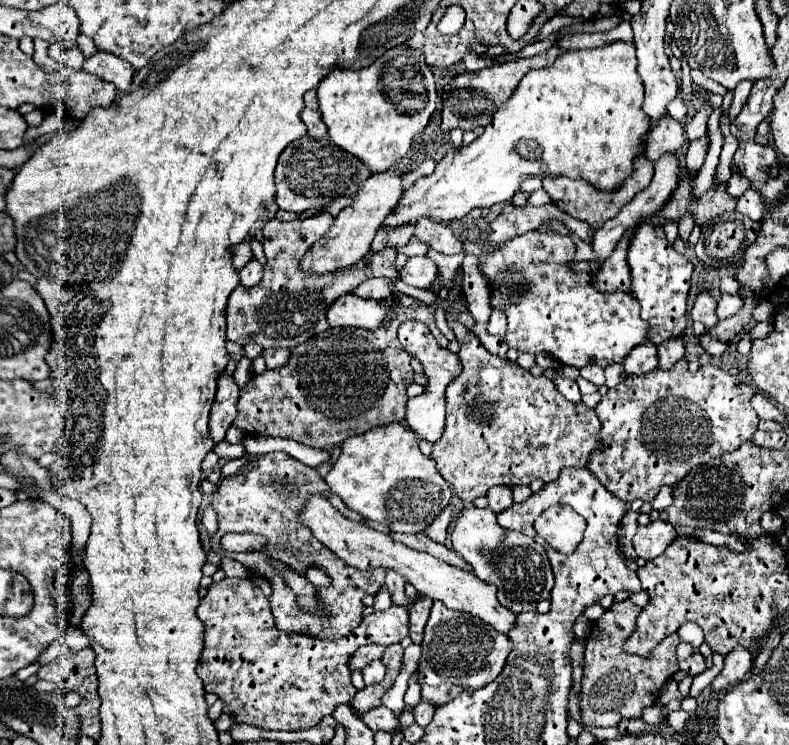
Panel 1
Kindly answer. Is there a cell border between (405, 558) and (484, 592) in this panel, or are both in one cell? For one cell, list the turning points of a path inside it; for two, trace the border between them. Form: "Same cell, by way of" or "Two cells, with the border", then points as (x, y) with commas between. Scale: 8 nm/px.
Same cell, by way of (444, 583)

